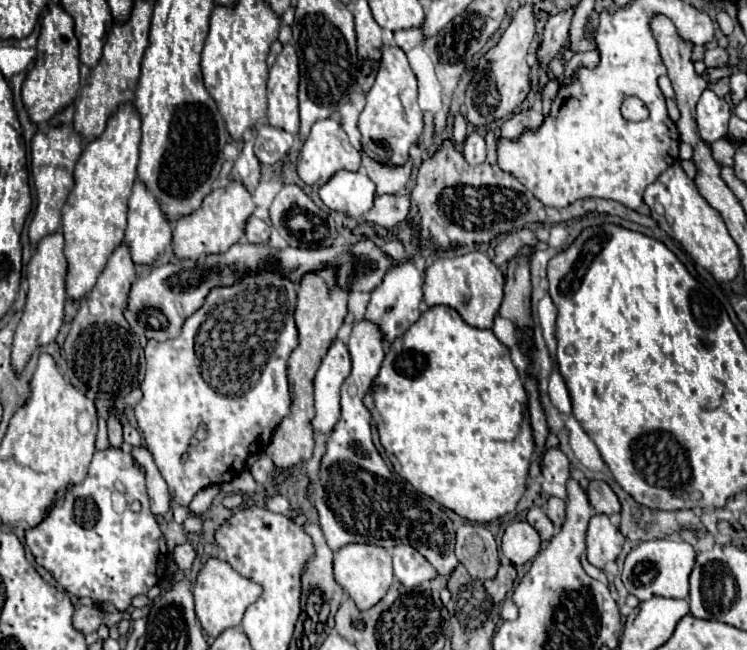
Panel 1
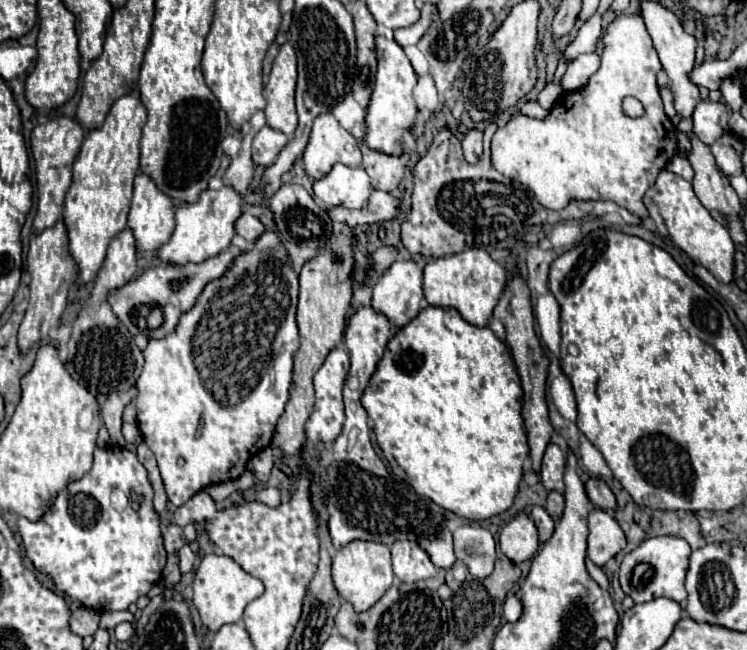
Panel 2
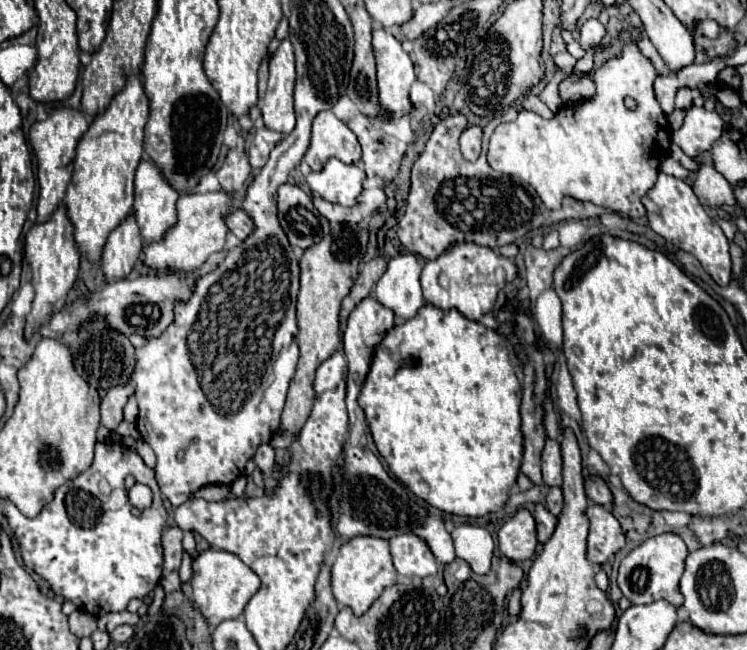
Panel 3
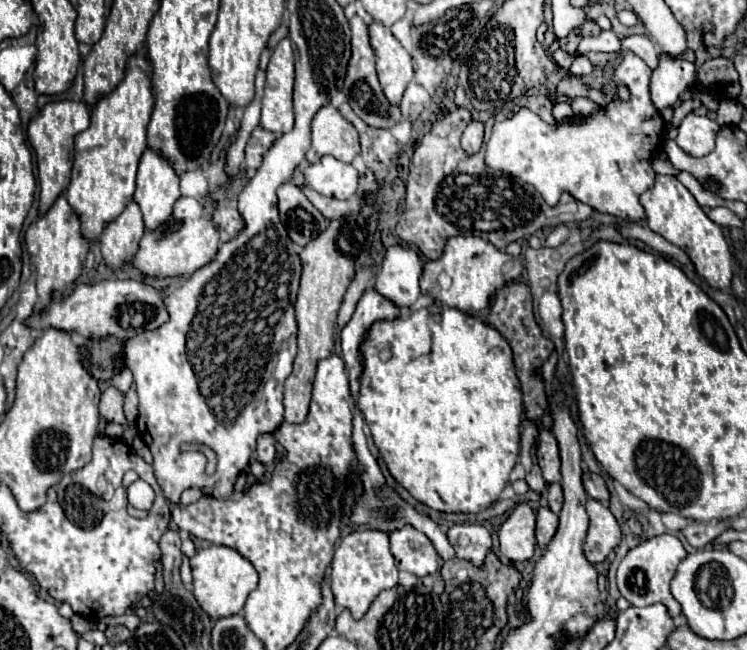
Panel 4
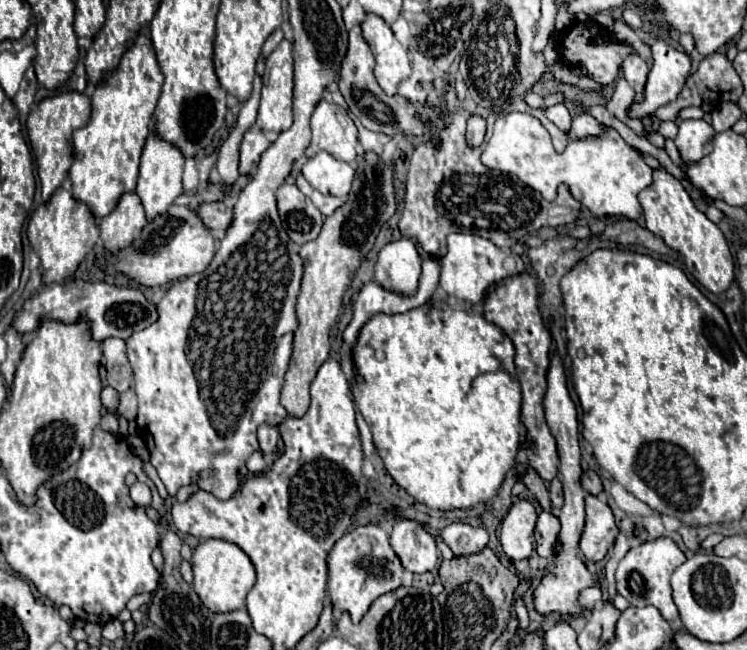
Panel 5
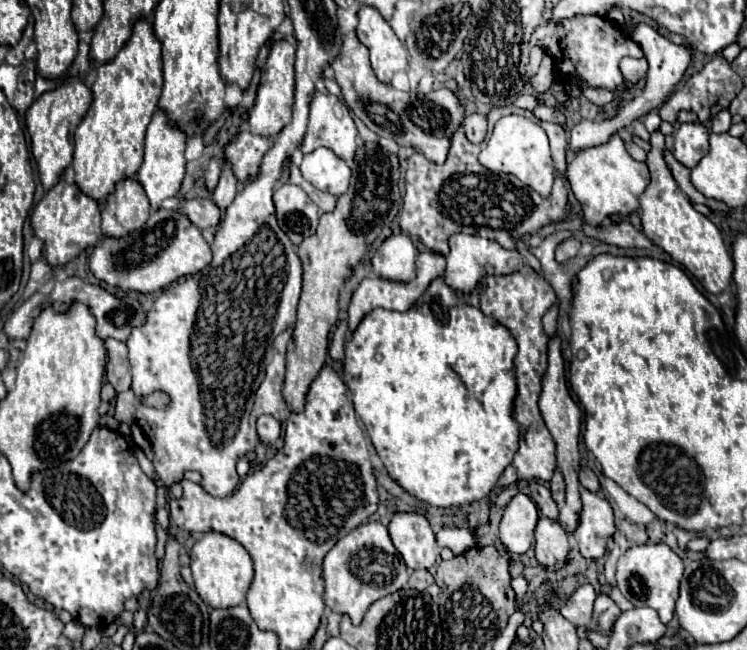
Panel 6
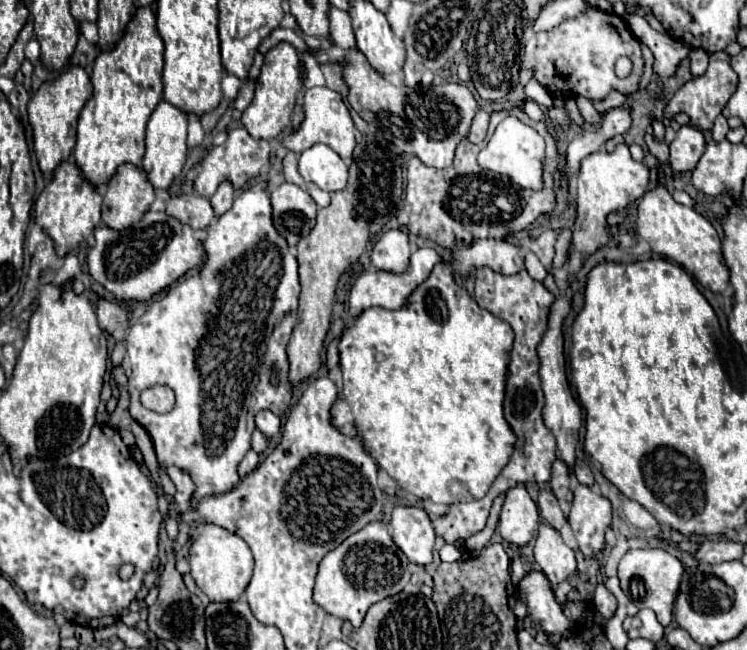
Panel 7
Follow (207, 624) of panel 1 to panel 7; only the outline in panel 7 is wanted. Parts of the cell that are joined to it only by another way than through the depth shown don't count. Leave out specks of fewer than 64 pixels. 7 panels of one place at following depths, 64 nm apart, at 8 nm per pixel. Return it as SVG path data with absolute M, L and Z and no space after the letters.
M204 524L200 528L200 534L192 542L190 548L190 566L192 566L192 578L196 580L196 586L212 600L212 602L234 602L242 596L244 588L248 586L252 578L252 552L248 544L234 532L220 528L216 524Z

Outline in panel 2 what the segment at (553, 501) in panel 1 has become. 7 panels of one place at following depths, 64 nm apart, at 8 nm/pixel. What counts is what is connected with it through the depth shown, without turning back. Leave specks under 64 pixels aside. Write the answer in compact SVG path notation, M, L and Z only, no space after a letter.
M552 490L552 492L548 494L548 498L546 498L546 510L548 510L548 514L550 514L554 520L558 520L558 518L562 516L562 510L564 510L564 496L562 496L560 492Z

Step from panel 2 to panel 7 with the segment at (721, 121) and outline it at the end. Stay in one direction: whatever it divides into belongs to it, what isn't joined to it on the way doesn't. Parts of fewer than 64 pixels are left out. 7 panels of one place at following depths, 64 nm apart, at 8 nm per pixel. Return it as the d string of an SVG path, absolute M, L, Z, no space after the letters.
M682 126L670 144L670 168L676 174L684 174L696 168L700 156L706 150L704 134L694 126Z

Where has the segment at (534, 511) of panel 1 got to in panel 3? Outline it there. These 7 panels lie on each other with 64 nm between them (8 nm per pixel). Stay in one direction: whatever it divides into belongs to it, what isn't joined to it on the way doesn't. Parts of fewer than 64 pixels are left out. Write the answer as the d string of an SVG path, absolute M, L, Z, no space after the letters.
M536 504L534 518L536 518L538 542L544 544L544 542L548 542L548 538L554 534L554 528L556 528L556 524L558 524L558 518L556 518L554 514L550 514L550 510L544 508L542 504Z

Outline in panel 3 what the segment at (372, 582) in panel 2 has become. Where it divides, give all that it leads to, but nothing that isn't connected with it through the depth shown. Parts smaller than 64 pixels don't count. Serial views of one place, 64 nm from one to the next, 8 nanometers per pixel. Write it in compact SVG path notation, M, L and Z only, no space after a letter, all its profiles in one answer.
M354 536L340 546L338 556L332 564L332 592L334 598L350 606L356 616L362 616L372 602L382 594L384 588L396 584L396 570L388 552L388 540L376 536Z

